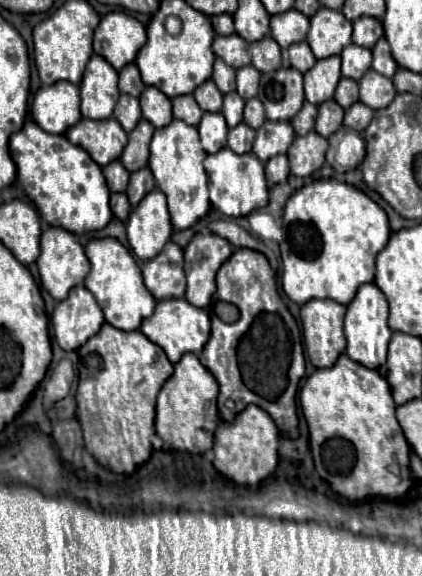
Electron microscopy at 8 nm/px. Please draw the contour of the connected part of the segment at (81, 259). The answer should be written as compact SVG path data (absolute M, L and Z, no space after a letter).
M46 228L42 232L40 246L42 246L42 252L40 252L36 264L40 270L42 288L46 288L54 300L64 300L68 296L70 288L80 286L84 282L88 270L90 270L90 262L84 254L84 248L76 242L74 234L64 232L62 228Z

